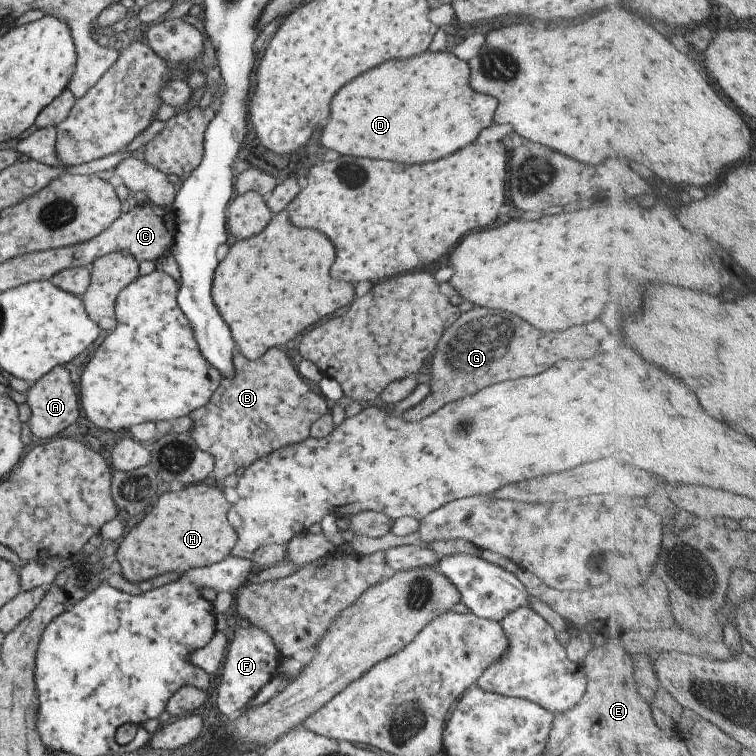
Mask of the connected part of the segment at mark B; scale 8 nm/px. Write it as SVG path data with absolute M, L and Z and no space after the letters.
M271 347L255 360L247 360L234 348L232 367L234 373L220 377L219 388L206 406L188 414L192 424L188 435L199 450L213 457L210 474L219 484L227 475L241 472L241 468L247 468L271 451L300 443L308 437L311 423L329 412L330 407L322 394L313 393L303 382L283 348Z

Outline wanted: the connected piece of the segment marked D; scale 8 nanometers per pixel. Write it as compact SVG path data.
M443 48L433 52L429 49L429 52L421 52L421 56L407 60L383 62L337 90L329 106L329 122L321 128L320 143L339 154L385 158L401 164L425 164L449 156L471 144L471 140L477 138L477 132L491 124L497 106L495 98L477 94L469 88L467 74L467 64Z

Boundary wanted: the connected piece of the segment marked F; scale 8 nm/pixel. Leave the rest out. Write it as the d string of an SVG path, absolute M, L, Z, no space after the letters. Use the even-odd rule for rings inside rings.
M248 625L247 628L235 628L226 646L226 653L222 662L221 680L217 686L215 700L219 712L228 719L235 718L245 706L245 703L259 690L262 690L278 669L280 654L271 639L257 627Z

